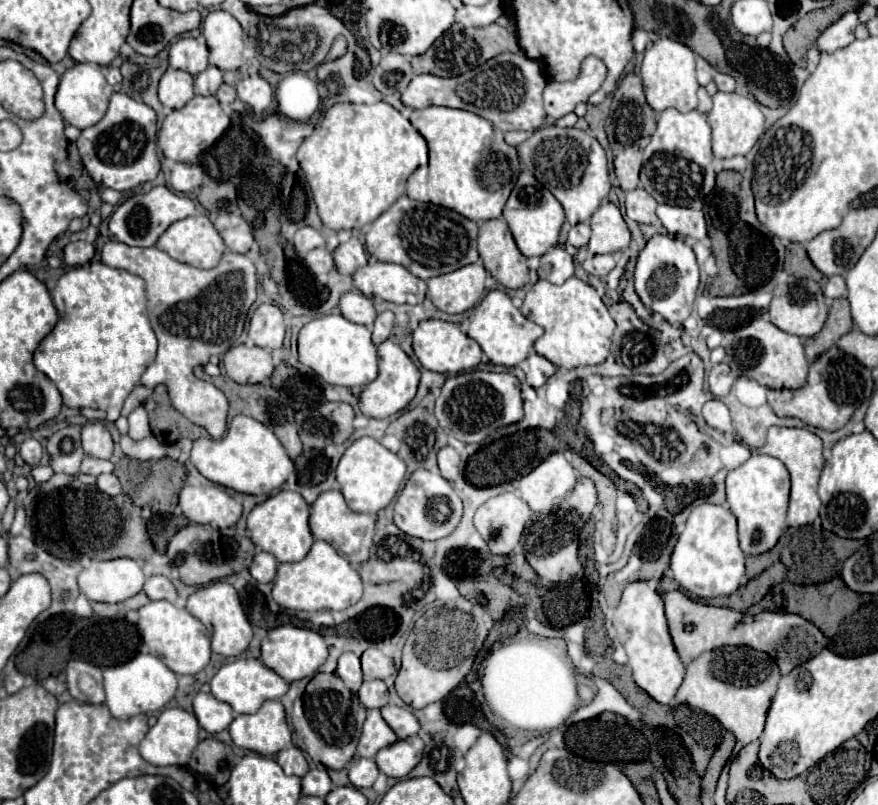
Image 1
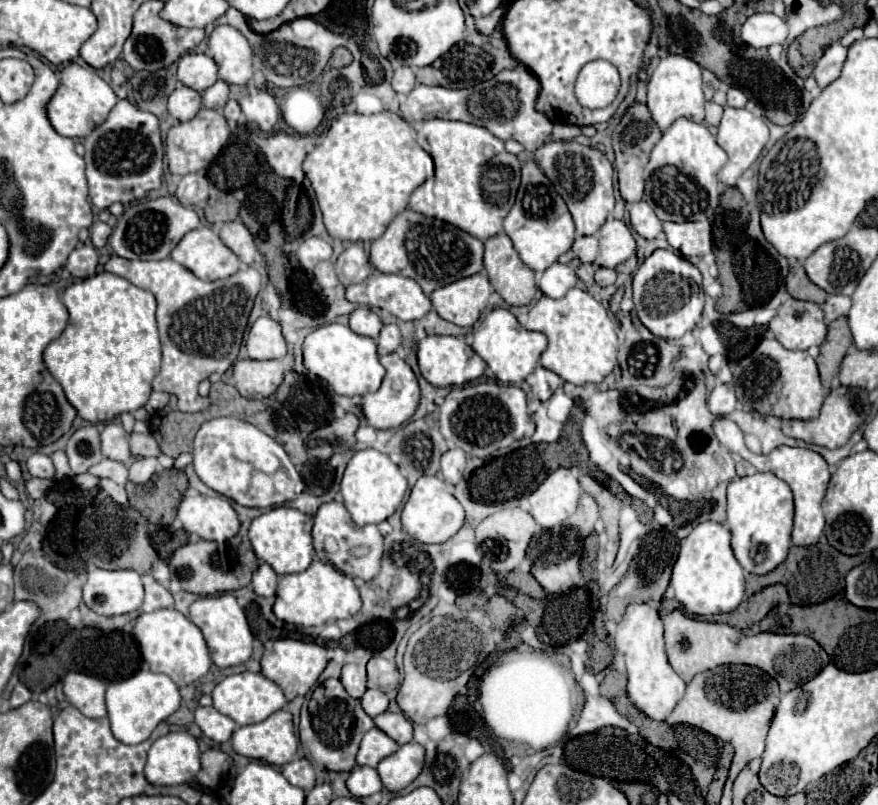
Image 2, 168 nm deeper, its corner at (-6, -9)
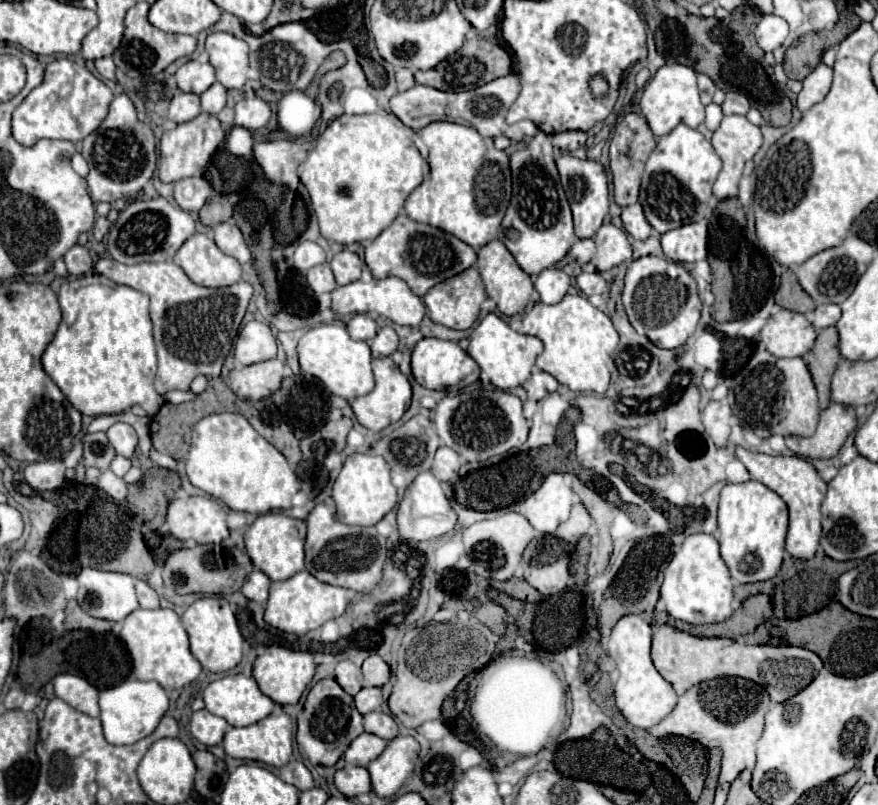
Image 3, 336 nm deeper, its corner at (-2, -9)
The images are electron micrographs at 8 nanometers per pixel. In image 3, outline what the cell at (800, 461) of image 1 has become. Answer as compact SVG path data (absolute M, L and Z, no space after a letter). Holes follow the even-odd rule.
M744 448L736 450L736 456L744 462L750 476L756 482L762 482L766 488L774 490L790 510L790 528L786 536L786 552L794 558L812 558L820 542L820 504L826 496L826 482L818 476L814 466L800 456L768 456L758 452L746 452Z

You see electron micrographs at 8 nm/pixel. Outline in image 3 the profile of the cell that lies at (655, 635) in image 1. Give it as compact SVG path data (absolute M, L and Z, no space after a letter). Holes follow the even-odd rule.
M624 616L610 634L608 640L608 656L614 660L620 678L614 686L614 698L616 706L622 712L622 716L636 728L648 730L654 724L658 724L662 718L666 718L674 706L676 706L676 692L674 688L658 674L650 660L650 640L652 640L652 626L642 616Z

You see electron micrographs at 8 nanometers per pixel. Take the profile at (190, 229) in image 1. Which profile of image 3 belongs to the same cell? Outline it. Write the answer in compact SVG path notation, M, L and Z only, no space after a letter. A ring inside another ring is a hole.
M194 234L188 238L174 256L174 262L198 286L222 288L232 286L242 278L238 260L226 256L206 234Z

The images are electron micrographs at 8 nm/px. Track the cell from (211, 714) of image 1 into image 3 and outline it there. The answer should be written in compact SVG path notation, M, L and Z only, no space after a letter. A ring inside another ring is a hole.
M198 710L190 718L190 734L204 746L216 746L222 742L228 722L208 710Z

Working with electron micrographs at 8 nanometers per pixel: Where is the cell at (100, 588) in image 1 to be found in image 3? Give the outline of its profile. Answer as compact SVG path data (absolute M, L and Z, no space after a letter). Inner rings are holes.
M84 568L78 576L78 604L94 618L122 622L130 612L138 610L134 578L118 572Z

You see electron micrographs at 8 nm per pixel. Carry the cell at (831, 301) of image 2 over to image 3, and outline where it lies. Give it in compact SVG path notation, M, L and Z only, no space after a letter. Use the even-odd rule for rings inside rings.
M820 304L810 314L810 322L816 330L834 326L838 322L838 318L840 318L840 306L836 306L836 304Z

